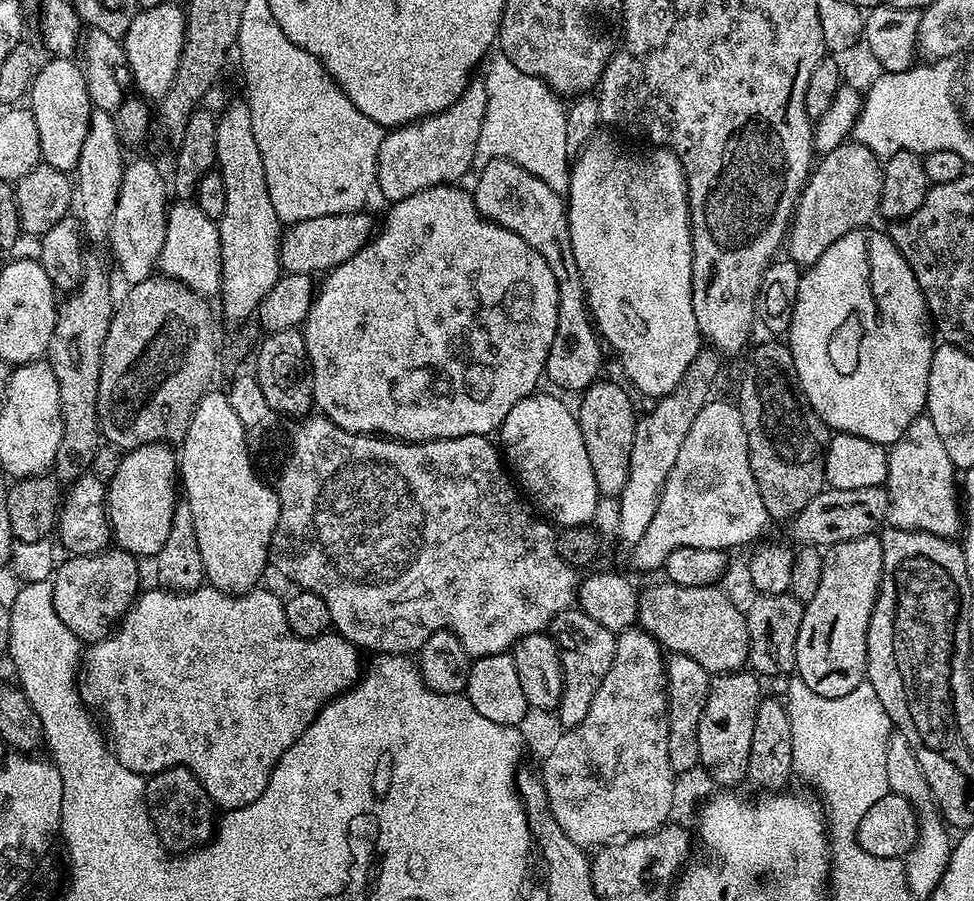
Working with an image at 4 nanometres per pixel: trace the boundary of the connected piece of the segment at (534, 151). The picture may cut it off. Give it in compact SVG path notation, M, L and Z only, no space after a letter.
M502 54L494 56L487 61L488 69L486 64L482 74L488 101L475 159L480 162L509 160L534 174L534 178L542 178L550 190L567 193L570 149L566 146L566 108L561 97L539 76L518 70L510 58Z

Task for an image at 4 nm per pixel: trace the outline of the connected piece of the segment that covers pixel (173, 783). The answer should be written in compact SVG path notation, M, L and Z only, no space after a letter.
M163 768L161 772L151 773L143 785L144 807L148 809L152 824L156 828L160 841L172 854L188 854L198 848L203 848L212 839L218 828L218 809L215 802L206 794L202 782L189 770L189 768Z

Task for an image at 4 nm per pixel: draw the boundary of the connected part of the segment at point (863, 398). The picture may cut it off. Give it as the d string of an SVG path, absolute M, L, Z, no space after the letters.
M865 226L838 238L834 246L818 258L818 262L807 265L806 271L800 277L798 286L798 302L794 302L794 318L786 333L786 343L794 358L794 370L798 374L800 389L810 406L818 414L818 418L833 433L845 432L858 438L866 438L875 444L891 446L904 437L904 432L925 411L927 402L927 382L929 381L931 356L934 349L934 328L930 323L928 303L924 300L922 290L918 286L918 278L914 278L914 270L902 258L902 254L894 246L891 235L887 231L879 232L876 226Z

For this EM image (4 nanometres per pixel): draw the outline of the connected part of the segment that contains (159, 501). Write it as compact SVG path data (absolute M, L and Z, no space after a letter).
M167 443L147 444L125 451L118 470L114 470L106 484L108 523L112 529L115 547L137 558L155 558L162 550L162 542L170 535L170 522L174 522L174 510L178 503L178 456Z

